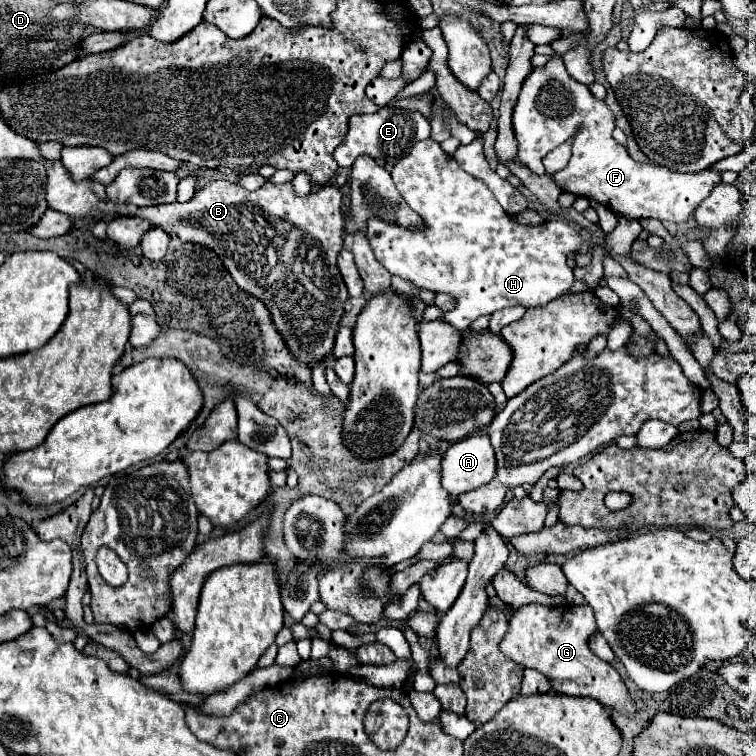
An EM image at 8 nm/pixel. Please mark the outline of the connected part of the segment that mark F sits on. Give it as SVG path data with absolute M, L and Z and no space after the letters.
M558 55L552 57L544 67L532 69L512 113L512 129L518 141L516 157L522 165L536 175L544 175L544 155L572 137L574 143L570 163L562 171L554 173L556 183L560 183L562 191L610 205L610 209L622 217L654 217L660 221L682 223L720 181L720 173L716 171L678 173L660 165L636 163L628 155L626 147L614 141L614 127L616 119L610 107L596 99L586 85L572 79Z

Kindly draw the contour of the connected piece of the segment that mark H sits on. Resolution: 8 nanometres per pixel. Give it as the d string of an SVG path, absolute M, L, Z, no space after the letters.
M424 139L414 143L412 151L400 159L394 169L394 183L406 203L422 217L424 231L418 229L404 229L398 223L386 223L382 219L368 219L366 223L366 237L372 245L376 259L392 273L400 275L406 281L430 291L444 291L456 299L456 309L444 313L444 321L452 323L458 331L470 327L482 315L492 315L504 307L522 305L530 307L544 307L558 295L562 295L574 281L572 267L568 265L568 251L582 249L584 241L574 225L562 219L550 219L540 225L528 227L516 223L496 201L492 191L486 187L484 181L466 173L454 157L448 157L440 143L434 139Z

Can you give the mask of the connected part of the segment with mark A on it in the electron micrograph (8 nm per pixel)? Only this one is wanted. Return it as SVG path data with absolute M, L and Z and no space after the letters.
M474 433L456 441L442 461L442 485L458 499L464 491L472 491L496 475L496 455L486 433Z

